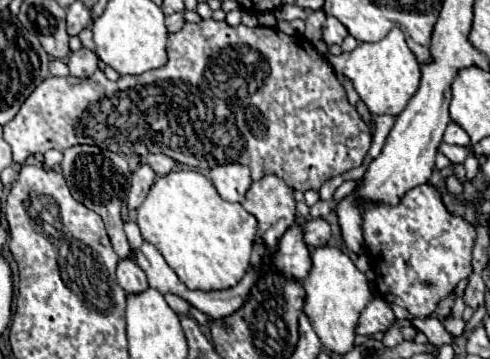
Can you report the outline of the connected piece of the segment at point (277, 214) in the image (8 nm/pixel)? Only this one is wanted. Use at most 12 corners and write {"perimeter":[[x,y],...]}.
{"perimeter":[[267,175],[253,181],[243,207],[259,221],[269,261],[295,223],[293,189]]}

